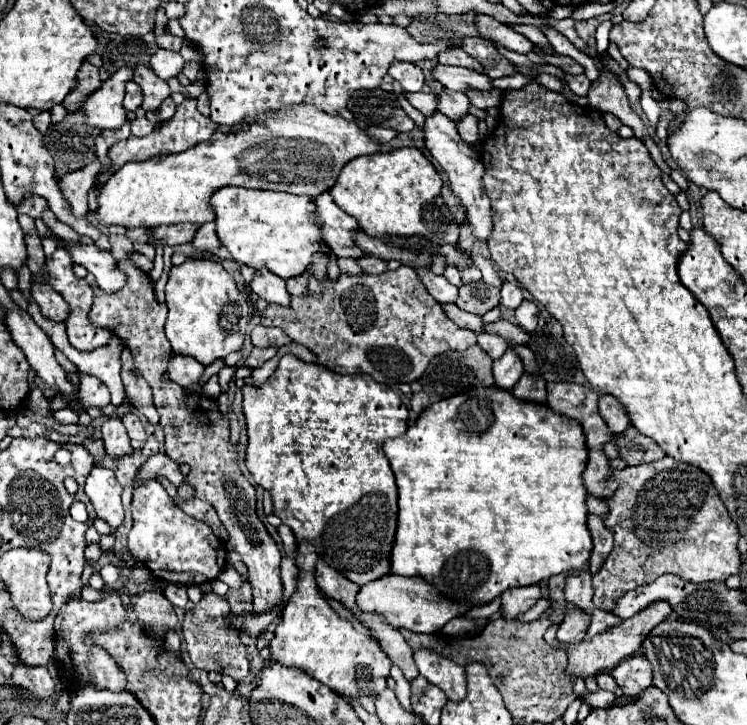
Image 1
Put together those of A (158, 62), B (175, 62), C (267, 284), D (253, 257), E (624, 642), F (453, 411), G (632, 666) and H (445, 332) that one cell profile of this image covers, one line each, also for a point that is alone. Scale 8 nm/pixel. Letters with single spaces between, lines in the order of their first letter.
A B
C
D
E
F
G
H

